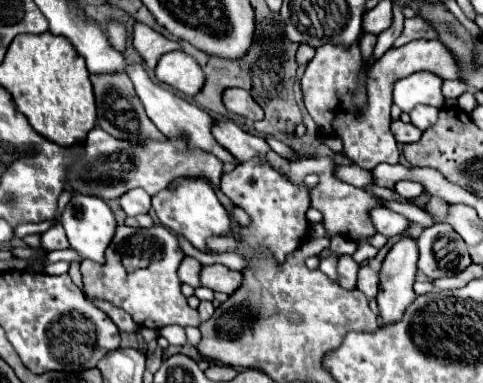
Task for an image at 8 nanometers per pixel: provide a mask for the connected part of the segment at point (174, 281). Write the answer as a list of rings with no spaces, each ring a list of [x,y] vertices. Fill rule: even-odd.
[[[122,224],[116,228],[116,238],[106,250],[106,264],[96,266],[94,262],[82,262],[80,272],[90,296],[108,300],[126,310],[138,326],[142,324],[152,330],[160,330],[168,324],[178,324],[182,328],[200,326],[198,312],[190,310],[186,296],[180,290],[182,282],[176,274],[184,256],[178,238],[166,226],[130,228]]]

